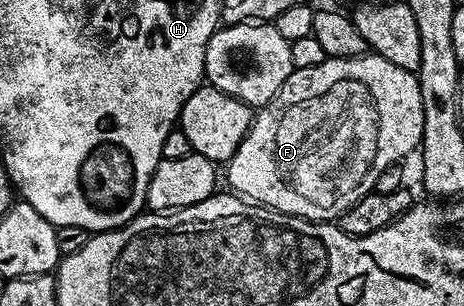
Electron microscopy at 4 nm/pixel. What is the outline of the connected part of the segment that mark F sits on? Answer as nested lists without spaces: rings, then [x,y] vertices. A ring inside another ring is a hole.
[[[365,54],[354,58],[326,58],[318,66],[298,68],[292,71],[290,78],[282,82],[282,90],[278,90],[275,98],[255,113],[246,138],[226,162],[229,184],[227,187],[233,193],[243,196],[245,200],[262,204],[266,208],[273,208],[282,214],[290,214],[307,220],[336,222],[339,221],[343,212],[350,210],[350,206],[354,206],[354,202],[358,202],[364,195],[375,189],[381,172],[399,165],[401,163],[399,160],[406,159],[412,151],[413,155],[421,147],[423,139],[424,111],[422,110],[420,82],[416,72],[407,72],[402,66],[394,66],[394,62],[375,54]]]

